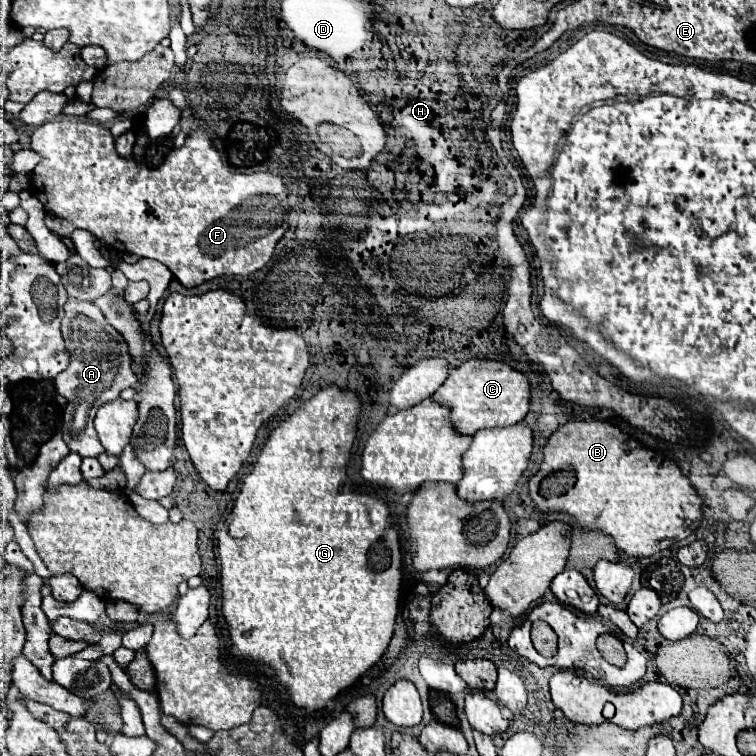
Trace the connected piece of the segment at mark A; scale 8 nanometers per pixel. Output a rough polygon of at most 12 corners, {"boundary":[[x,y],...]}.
{"boundary":[[94,303],[64,305],[70,365],[62,437],[80,457],[104,447],[94,413],[136,385],[124,337]]}

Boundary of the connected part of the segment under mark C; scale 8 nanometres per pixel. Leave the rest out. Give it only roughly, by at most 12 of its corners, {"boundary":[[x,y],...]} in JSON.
{"boundary":[[472,359],[432,395],[462,435],[520,423],[528,377]]}

